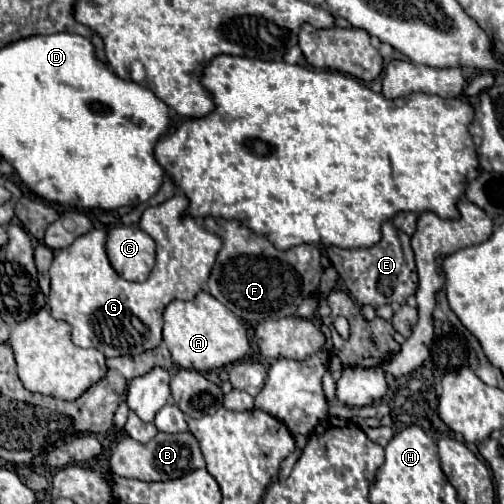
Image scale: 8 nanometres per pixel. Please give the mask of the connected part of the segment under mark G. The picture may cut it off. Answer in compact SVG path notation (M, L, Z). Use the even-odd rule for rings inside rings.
M175 194L167 202L147 208L141 216L141 230L147 232L157 242L157 260L151 276L145 282L129 282L121 278L109 264L105 254L105 230L89 230L79 236L71 246L55 252L55 260L51 264L51 294L49 294L49 310L57 320L65 320L71 326L73 344L81 348L97 348L105 358L117 358L125 354L141 354L145 350L157 348L161 344L161 328L163 328L163 308L171 300L193 300L207 286L209 272L213 268L215 256L221 248L221 238L199 228L193 218L183 218L183 208L187 208L187 200L183 194Z

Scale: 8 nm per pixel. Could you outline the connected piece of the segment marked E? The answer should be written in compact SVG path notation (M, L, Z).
M389 220L381 226L379 244L361 250L343 250L329 246L327 258L339 272L339 278L345 282L351 298L361 306L371 304L373 308L379 308L385 304L405 304L407 298L417 290L417 272L409 236L397 230Z

